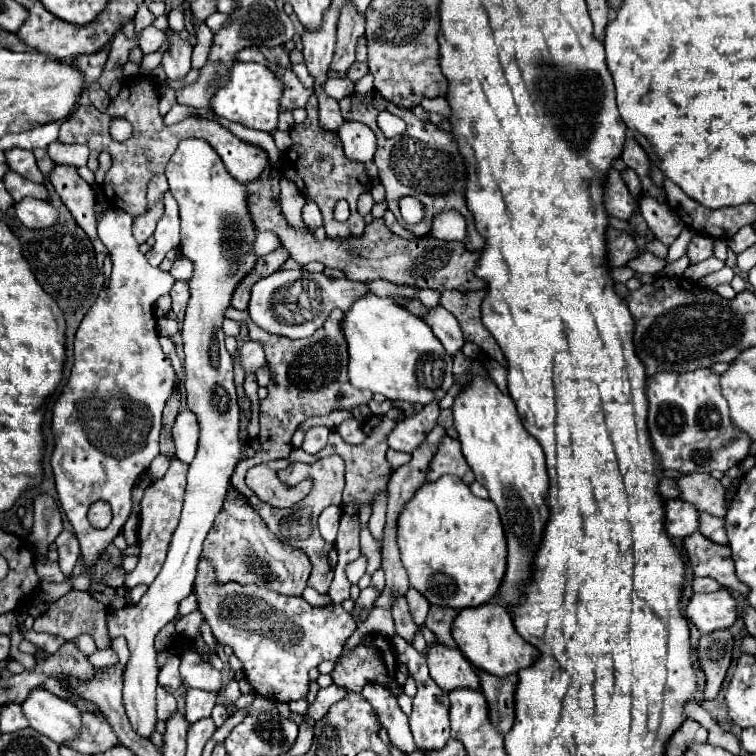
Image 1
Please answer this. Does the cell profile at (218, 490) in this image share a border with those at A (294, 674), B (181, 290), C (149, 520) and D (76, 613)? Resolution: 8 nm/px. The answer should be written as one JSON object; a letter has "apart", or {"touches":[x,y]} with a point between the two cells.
{"A":{"touches":[195,575]},"B":{"touches":[187,302]},"C":{"touches":[175,528]},"D":{"touches":[105,620]}}

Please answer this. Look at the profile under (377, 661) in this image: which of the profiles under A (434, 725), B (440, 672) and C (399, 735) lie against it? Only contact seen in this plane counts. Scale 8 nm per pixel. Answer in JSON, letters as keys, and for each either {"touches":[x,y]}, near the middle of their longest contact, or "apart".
{"A":{"touches":[394,649]},"B":"apart","C":{"touches":[382,686]}}

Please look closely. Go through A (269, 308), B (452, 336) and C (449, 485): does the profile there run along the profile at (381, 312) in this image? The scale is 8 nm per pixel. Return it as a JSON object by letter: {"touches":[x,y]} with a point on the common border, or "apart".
{"A":{"touches":[356,300]},"B":{"touches":[436,337]},"C":"apart"}

